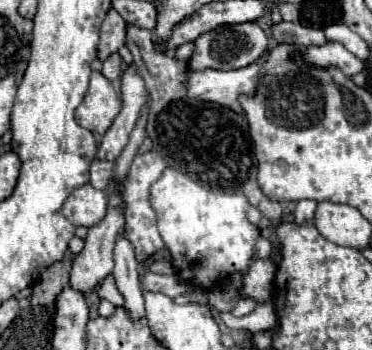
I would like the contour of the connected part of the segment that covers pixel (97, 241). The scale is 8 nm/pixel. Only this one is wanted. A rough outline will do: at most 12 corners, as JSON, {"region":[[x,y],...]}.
{"region":[[110,188],[106,218],[88,228],[70,286],[90,294],[112,274],[124,228],[122,198]]}

